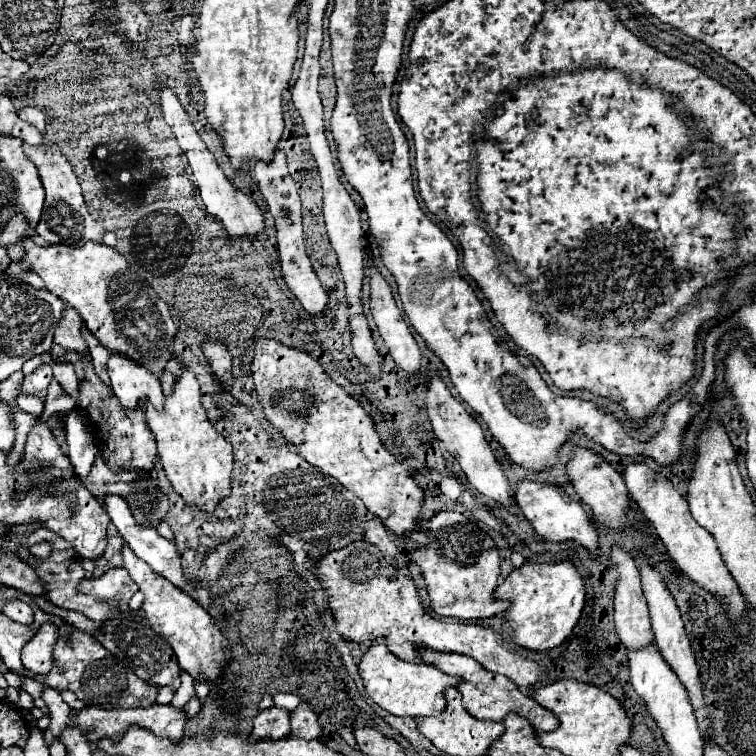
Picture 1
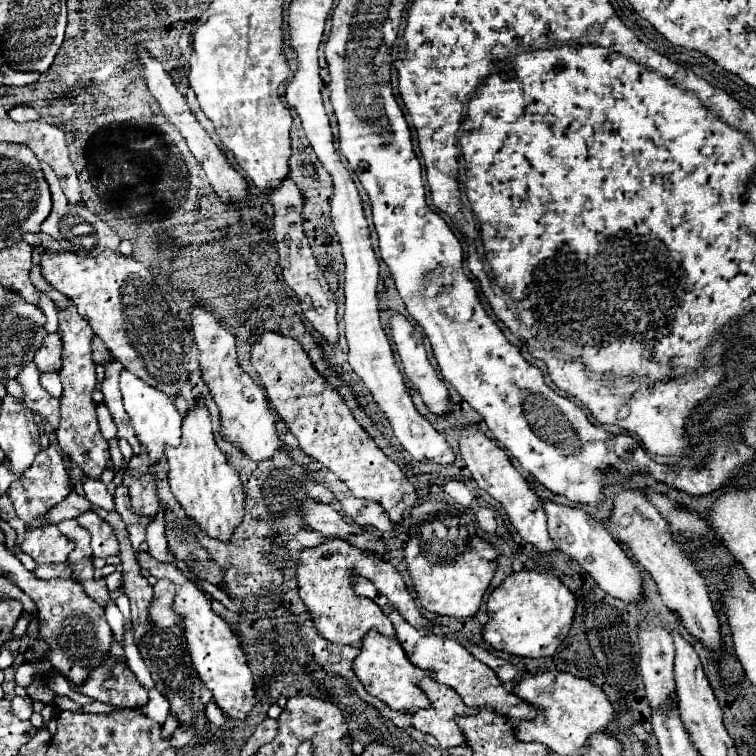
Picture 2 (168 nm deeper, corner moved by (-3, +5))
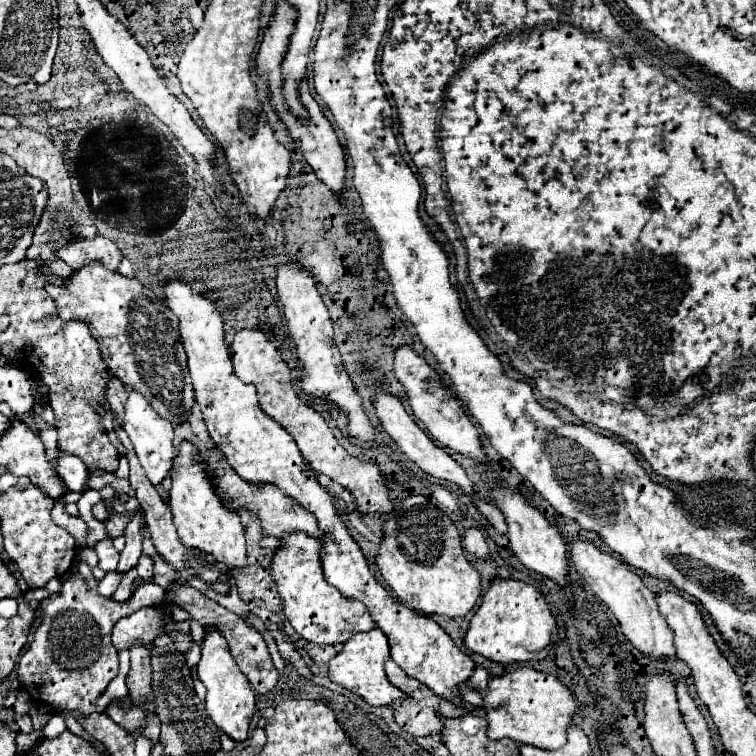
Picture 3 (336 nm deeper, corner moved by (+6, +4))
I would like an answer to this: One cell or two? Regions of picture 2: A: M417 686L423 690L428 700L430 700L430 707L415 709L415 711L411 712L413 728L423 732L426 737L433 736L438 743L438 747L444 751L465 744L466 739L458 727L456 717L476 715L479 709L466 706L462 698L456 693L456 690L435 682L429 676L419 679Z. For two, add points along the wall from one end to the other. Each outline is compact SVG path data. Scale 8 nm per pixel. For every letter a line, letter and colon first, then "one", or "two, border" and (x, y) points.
A: one

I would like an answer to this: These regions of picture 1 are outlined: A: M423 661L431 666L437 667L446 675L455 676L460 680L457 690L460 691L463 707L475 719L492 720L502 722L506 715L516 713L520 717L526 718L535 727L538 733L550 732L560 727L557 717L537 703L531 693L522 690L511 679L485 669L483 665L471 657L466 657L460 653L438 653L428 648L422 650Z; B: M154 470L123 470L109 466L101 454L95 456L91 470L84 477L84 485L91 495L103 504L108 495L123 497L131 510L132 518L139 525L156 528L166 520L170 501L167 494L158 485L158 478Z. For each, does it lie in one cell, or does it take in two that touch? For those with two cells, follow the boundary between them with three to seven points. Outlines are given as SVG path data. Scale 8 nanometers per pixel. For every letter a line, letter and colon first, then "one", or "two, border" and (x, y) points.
A: one
B: one

